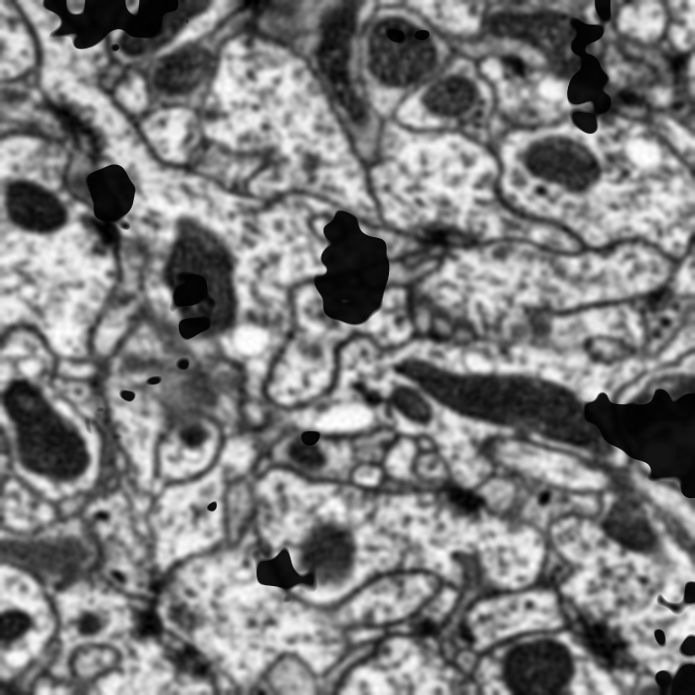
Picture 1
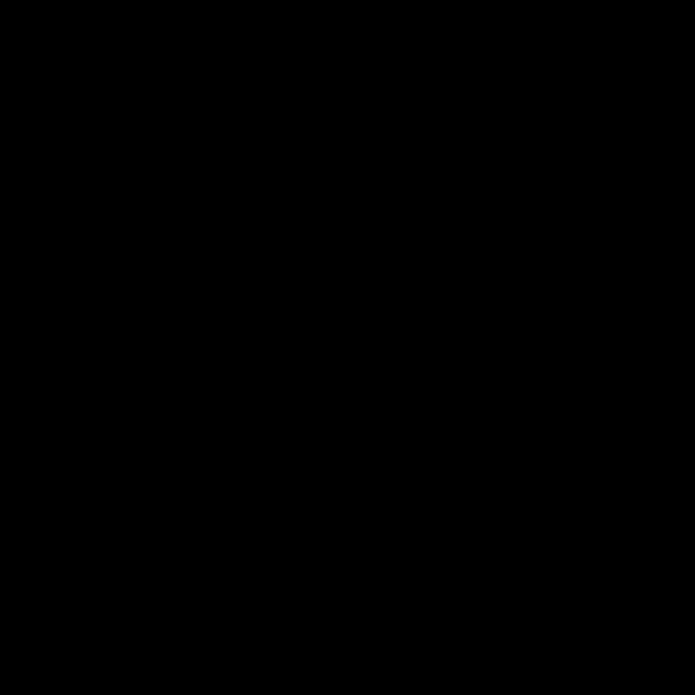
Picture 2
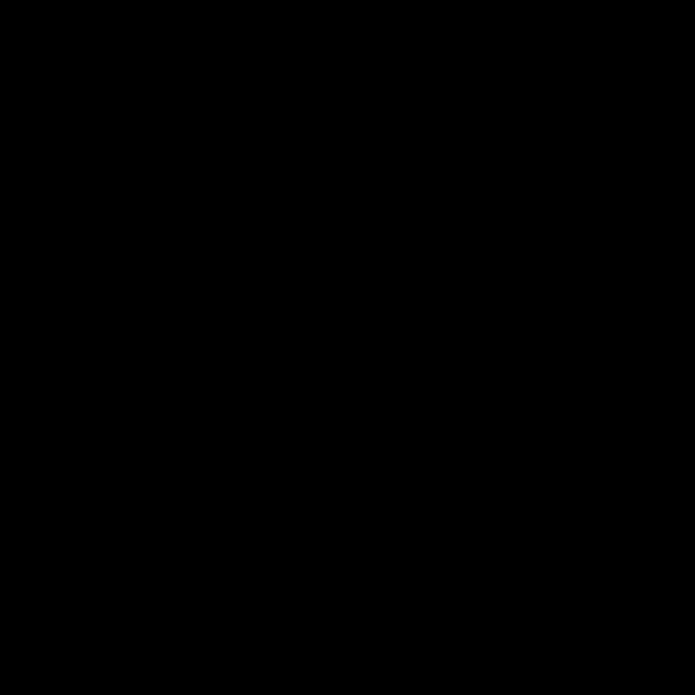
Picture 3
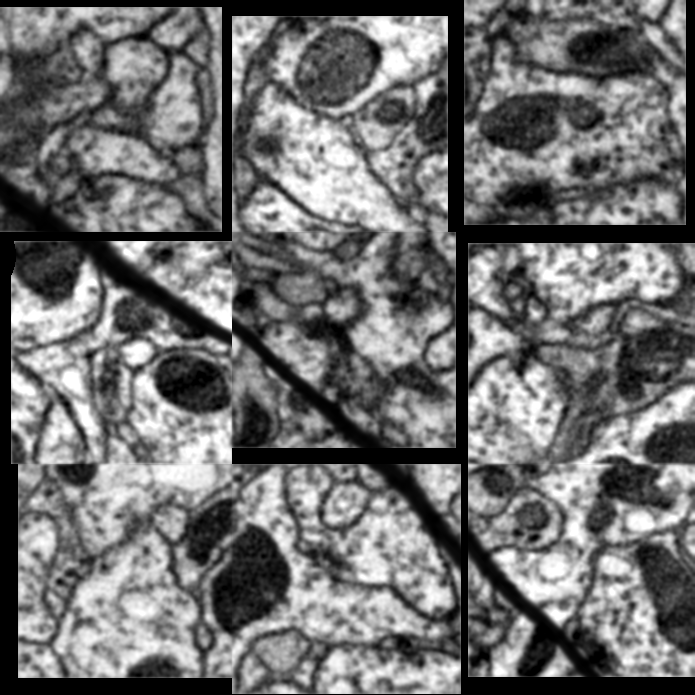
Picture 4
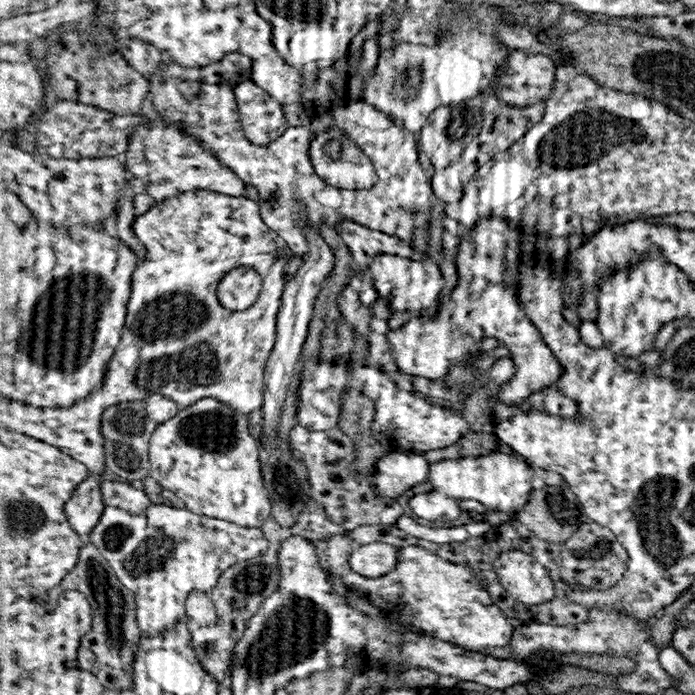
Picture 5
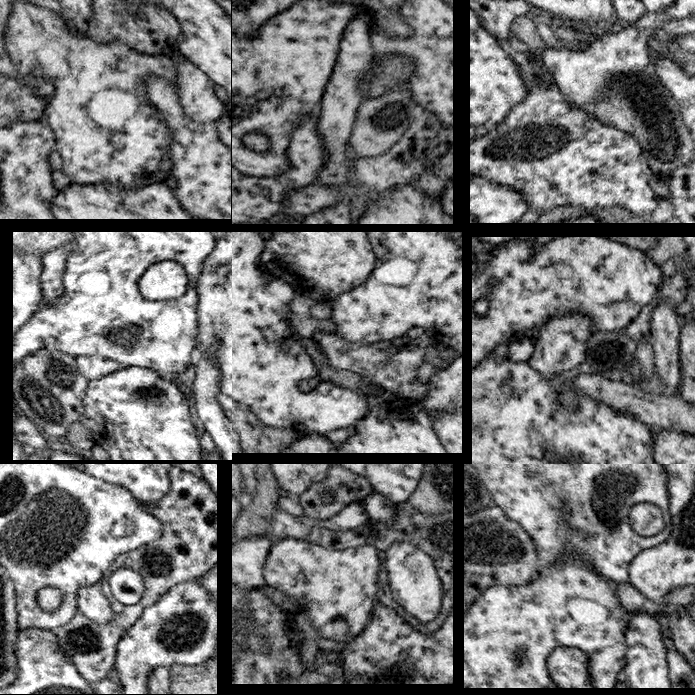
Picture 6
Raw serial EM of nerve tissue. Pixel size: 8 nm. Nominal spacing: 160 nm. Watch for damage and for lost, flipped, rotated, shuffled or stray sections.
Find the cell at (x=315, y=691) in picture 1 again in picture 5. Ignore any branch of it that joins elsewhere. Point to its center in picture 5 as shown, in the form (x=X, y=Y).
(x=322, y=693)

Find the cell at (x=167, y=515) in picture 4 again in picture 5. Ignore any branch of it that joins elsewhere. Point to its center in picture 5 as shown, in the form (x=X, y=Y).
(x=202, y=607)

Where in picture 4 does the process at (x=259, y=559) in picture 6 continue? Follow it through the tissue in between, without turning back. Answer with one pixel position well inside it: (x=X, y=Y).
(x=346, y=503)

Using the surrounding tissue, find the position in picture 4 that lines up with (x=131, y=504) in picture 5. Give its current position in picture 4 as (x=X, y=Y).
(x=100, y=448)

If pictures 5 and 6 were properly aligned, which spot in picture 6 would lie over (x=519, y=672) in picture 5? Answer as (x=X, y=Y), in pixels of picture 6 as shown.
(x=392, y=666)

